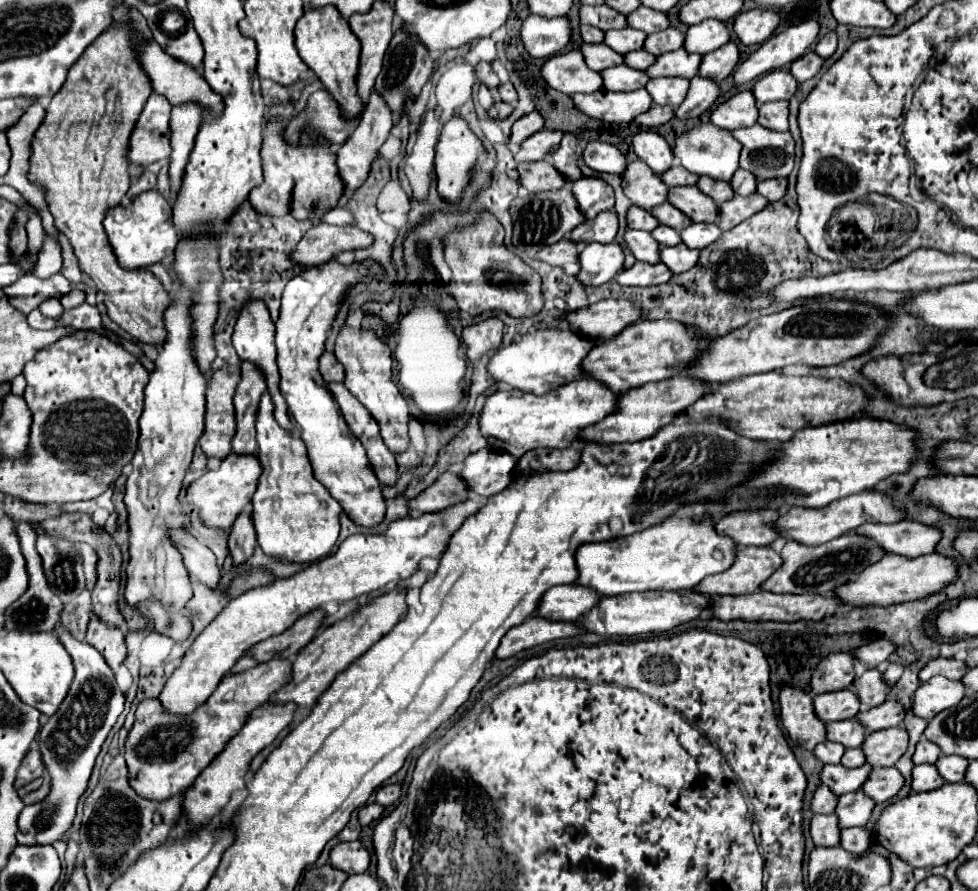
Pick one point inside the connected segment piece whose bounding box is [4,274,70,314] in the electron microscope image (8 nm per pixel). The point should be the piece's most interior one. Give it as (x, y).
(25, 294)

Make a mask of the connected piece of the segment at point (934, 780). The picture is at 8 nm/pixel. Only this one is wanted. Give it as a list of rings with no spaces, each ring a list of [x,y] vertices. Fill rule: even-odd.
[[[922,764],[922,766],[912,768],[912,790],[914,792],[930,792],[930,790],[940,788],[942,784],[944,780],[940,780],[940,774],[936,772],[932,764]]]

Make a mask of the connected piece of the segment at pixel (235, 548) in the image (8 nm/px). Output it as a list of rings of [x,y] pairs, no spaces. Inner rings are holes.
[[[240,512],[236,522],[232,524],[228,538],[228,548],[232,552],[234,564],[246,562],[254,552],[254,544],[256,544],[256,530],[252,524],[252,516],[248,512]]]

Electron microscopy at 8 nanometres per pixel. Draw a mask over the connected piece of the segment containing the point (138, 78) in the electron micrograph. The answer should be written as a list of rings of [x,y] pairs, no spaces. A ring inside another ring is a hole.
[[[108,28],[96,38],[84,54],[68,70],[68,78],[50,100],[46,116],[32,140],[30,180],[48,190],[46,202],[54,216],[54,224],[64,232],[80,262],[80,270],[88,274],[96,288],[104,294],[108,316],[132,338],[160,346],[164,340],[162,310],[168,304],[160,280],[150,270],[128,272],[116,264],[108,244],[102,220],[110,206],[118,206],[130,188],[128,174],[128,140],[132,128],[152,94],[140,64],[132,60],[124,28]],[[116,106],[124,108],[122,128],[108,124]]]

